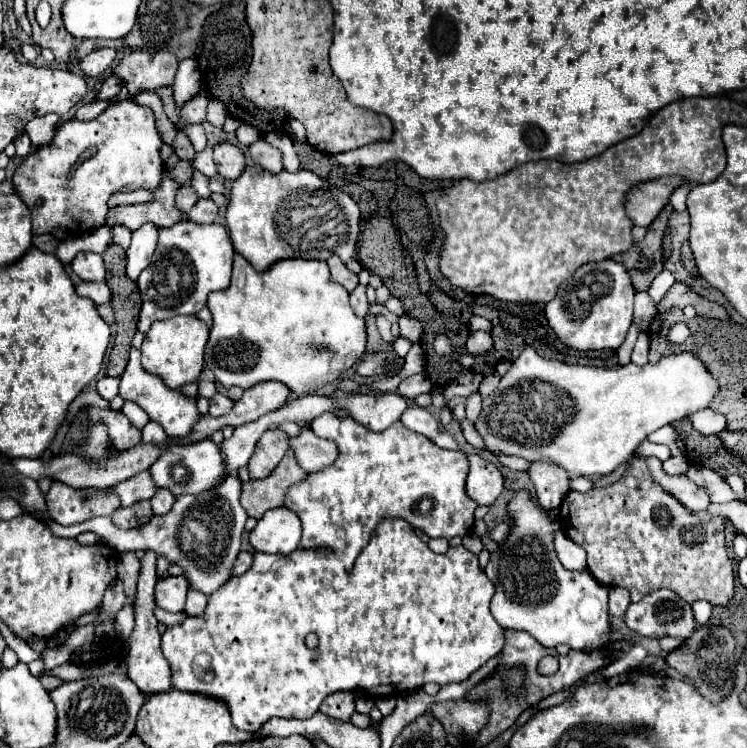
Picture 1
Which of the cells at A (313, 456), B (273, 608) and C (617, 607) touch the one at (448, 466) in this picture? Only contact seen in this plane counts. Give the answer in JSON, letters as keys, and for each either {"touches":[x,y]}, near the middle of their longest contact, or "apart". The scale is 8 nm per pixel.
{"A":{"touches":[328,439]},"B":{"touches":[376,528]},"C":"apart"}

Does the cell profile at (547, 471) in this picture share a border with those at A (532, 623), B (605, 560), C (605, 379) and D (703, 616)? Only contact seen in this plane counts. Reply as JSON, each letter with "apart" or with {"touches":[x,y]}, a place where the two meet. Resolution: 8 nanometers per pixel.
{"A":{"touches":[540,503]},"B":{"touches":[563,497]},"C":{"touches":[555,464]},"D":"apart"}

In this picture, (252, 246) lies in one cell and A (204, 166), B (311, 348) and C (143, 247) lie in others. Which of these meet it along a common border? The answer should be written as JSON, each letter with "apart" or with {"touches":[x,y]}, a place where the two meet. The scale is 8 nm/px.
{"A":"apart","B":{"touches":[276,262]},"C":"apart"}

